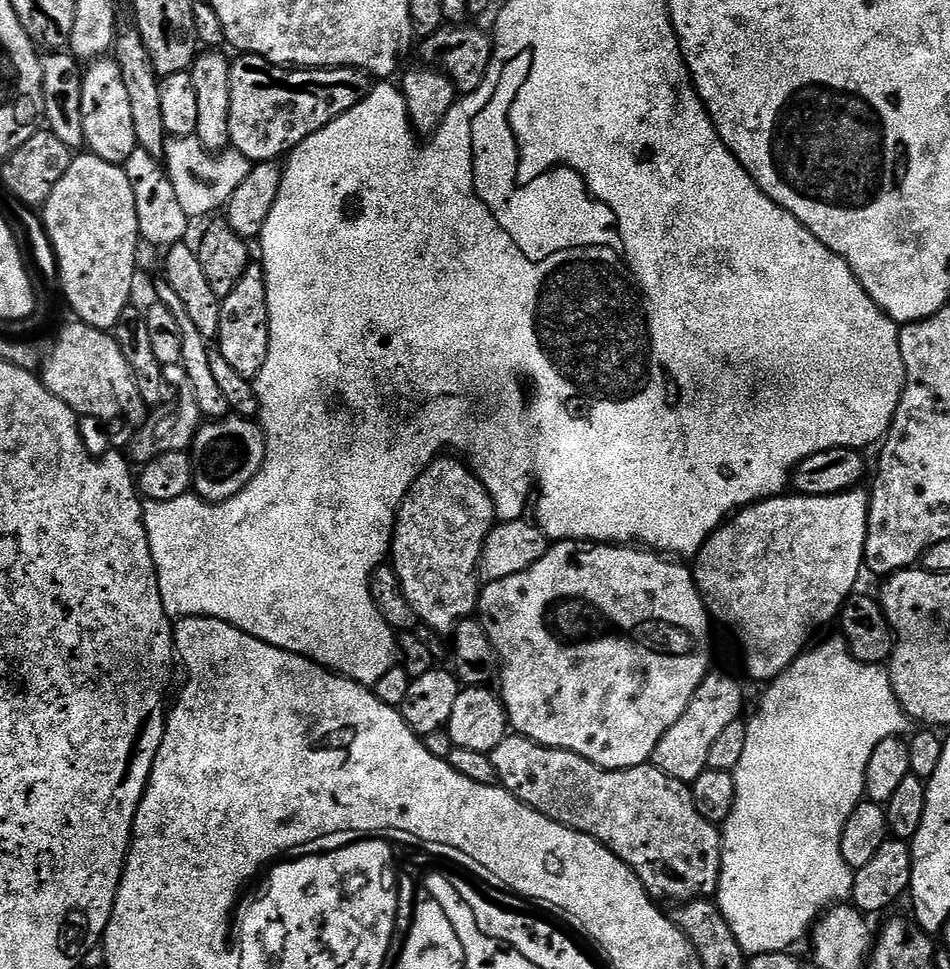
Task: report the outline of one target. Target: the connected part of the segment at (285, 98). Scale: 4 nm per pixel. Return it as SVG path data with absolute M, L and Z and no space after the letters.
M237 55L230 70L231 147L253 162L279 161L283 152L291 153L310 134L358 106L373 83L373 77L358 68L298 68L272 64L261 56Z

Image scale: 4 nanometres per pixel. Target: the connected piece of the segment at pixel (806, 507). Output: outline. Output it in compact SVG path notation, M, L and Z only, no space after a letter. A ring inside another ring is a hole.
M853 490L851 492L839 492L829 496L801 496L799 494L781 494L771 496L768 500L760 500L756 504L749 504L747 508L740 509L727 522L720 525L707 542L700 547L694 557L694 575L696 585L700 591L700 597L708 608L709 617L717 625L720 624L732 635L734 643L740 647L744 655L744 668L752 680L764 680L771 682L777 676L781 676L787 668L793 667L799 661L801 653L809 647L808 639L819 630L823 624L828 624L837 619L841 608L844 607L848 597L857 591L856 579L864 568L864 547L868 537L868 497L867 491Z

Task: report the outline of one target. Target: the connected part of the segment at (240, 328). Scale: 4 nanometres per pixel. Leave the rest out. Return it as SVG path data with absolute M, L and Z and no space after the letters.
M249 263L242 278L220 302L222 318L218 322L218 334L214 344L226 358L226 363L242 378L255 381L257 374L266 366L266 354L270 350L270 326L268 325L268 303L266 302L266 282L264 269L259 263Z

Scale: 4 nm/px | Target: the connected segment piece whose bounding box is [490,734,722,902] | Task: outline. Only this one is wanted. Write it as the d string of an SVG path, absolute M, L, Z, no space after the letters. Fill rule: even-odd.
M510 734L505 740L498 742L498 746L490 755L494 762L494 770L498 770L499 783L511 796L517 796L523 804L530 806L536 812L541 812L546 818L556 820L562 826L572 828L575 832L593 836L600 843L605 844L624 865L636 873L636 877L640 879L642 886L653 900L657 902L663 902L663 900L683 902L712 898L717 895L720 886L720 838L722 832L717 825L712 824L706 818L702 818L702 814L698 814L698 806L694 806L692 789L689 785L670 778L665 772L658 770L651 763L639 764L633 768L600 768L594 762L590 762L570 750L548 748L544 744L527 740L527 738L519 734Z

